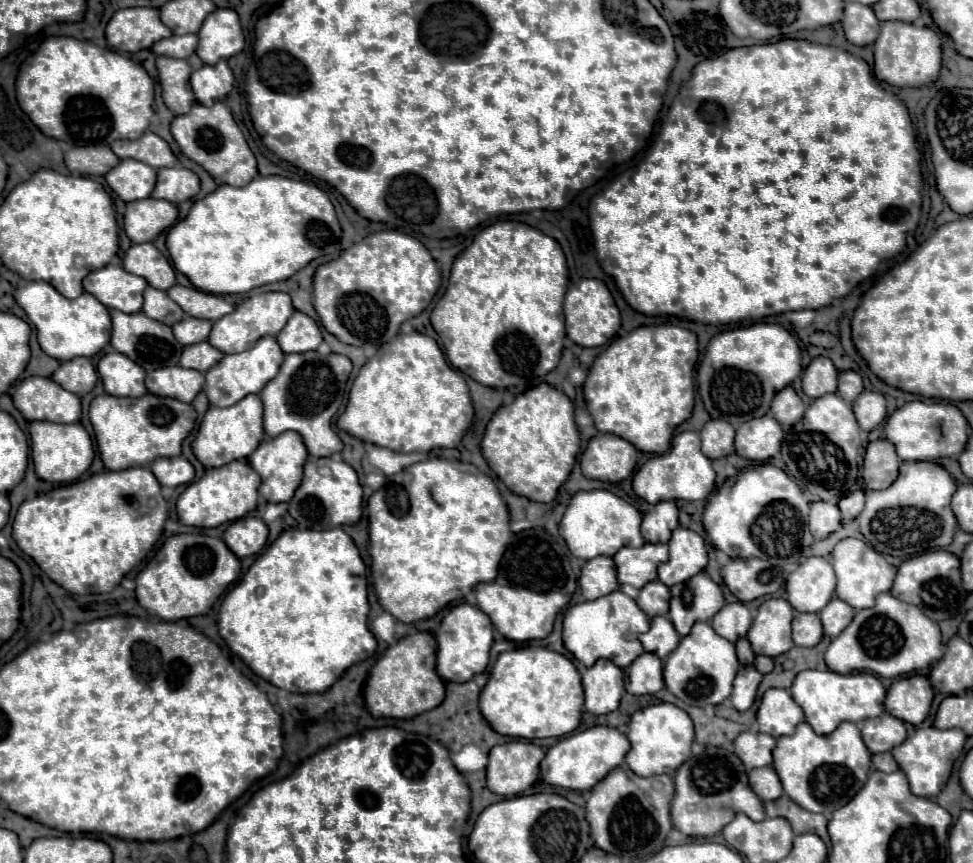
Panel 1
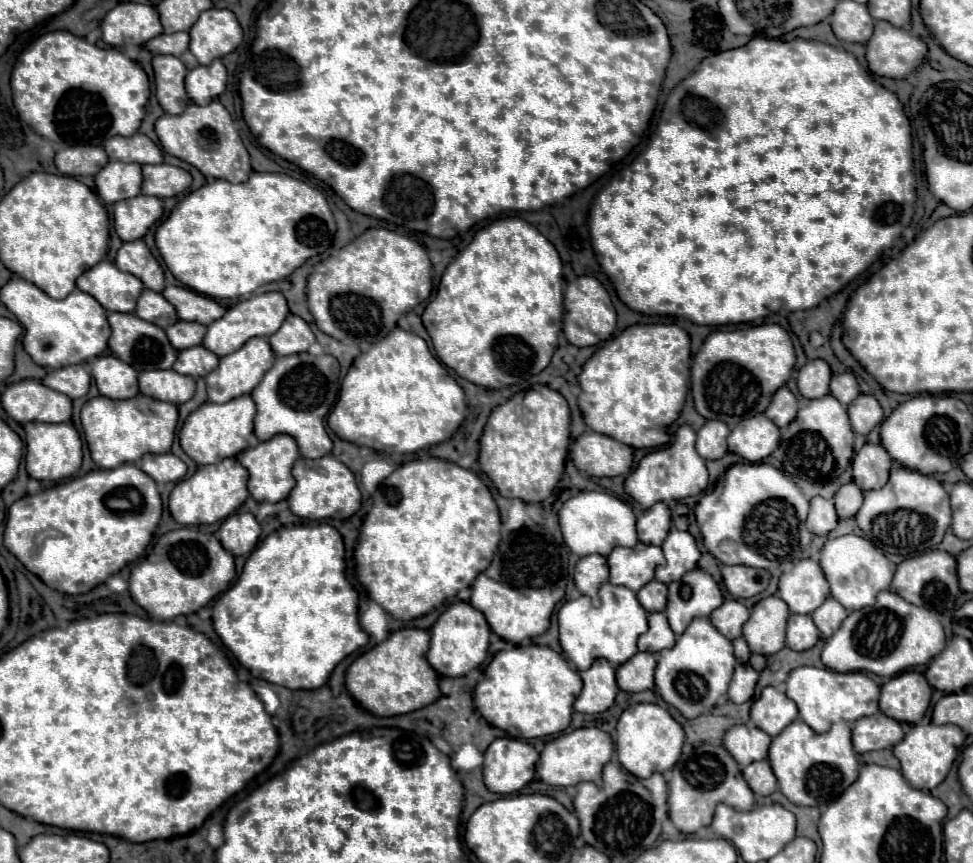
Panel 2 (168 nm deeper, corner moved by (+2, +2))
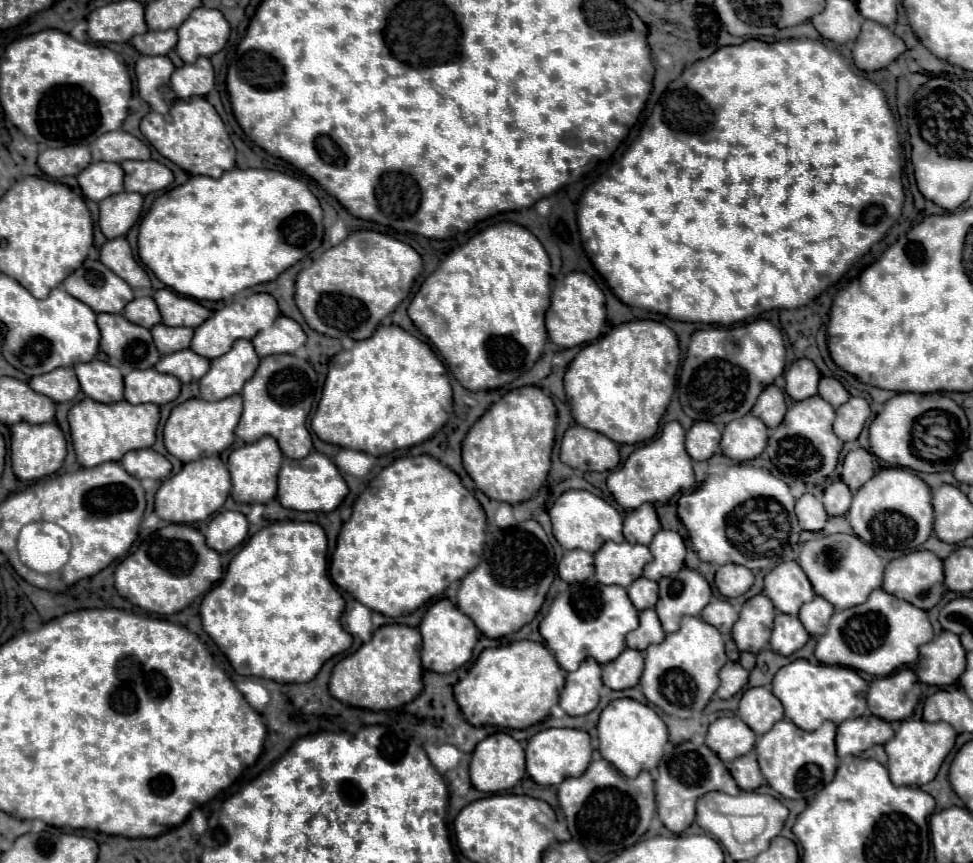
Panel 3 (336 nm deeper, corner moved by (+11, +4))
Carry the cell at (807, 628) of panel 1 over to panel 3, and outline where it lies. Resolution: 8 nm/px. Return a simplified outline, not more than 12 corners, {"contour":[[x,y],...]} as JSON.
{"contour":[[779,613],[773,623],[771,649],[791,655],[809,633],[797,617]]}

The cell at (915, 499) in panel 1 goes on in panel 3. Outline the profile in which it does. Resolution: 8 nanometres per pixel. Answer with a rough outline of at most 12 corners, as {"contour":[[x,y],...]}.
{"contour":[[881,469],[847,519],[873,547],[915,551],[933,533],[931,489]]}

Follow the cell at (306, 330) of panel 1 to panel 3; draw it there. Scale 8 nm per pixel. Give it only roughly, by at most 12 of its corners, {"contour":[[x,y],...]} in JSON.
{"contour":[[279,315],[253,337],[259,357],[295,353],[307,337],[297,321]]}

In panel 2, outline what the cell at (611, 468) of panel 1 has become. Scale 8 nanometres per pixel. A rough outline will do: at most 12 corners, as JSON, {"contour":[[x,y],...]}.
{"contour":[[594,431],[570,457],[590,477],[628,475],[632,447]]}

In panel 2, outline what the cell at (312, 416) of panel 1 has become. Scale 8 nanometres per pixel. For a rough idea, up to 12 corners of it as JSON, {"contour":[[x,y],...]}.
{"contour":[[288,355],[252,391],[258,441],[286,433],[300,455],[332,451],[332,355]]}

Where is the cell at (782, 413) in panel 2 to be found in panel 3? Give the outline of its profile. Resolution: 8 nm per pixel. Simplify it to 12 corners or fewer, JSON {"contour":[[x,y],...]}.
{"contour":[[765,387],[751,413],[777,427],[785,417],[785,397]]}

